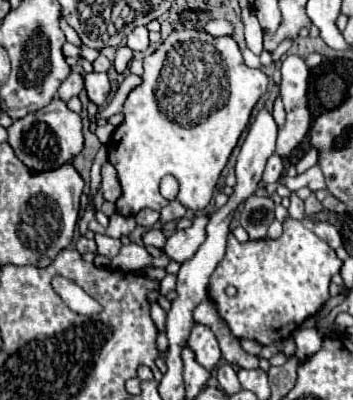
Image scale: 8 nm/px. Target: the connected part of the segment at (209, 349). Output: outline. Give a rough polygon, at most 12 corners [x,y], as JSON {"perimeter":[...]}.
{"perimeter":[[194,326],[188,348],[196,362],[214,370],[222,360],[216,336]]}

